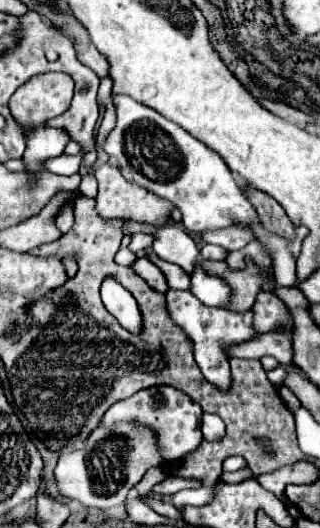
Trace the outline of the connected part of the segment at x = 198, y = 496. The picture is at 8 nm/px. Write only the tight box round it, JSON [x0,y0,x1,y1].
[172,487,214,509]

